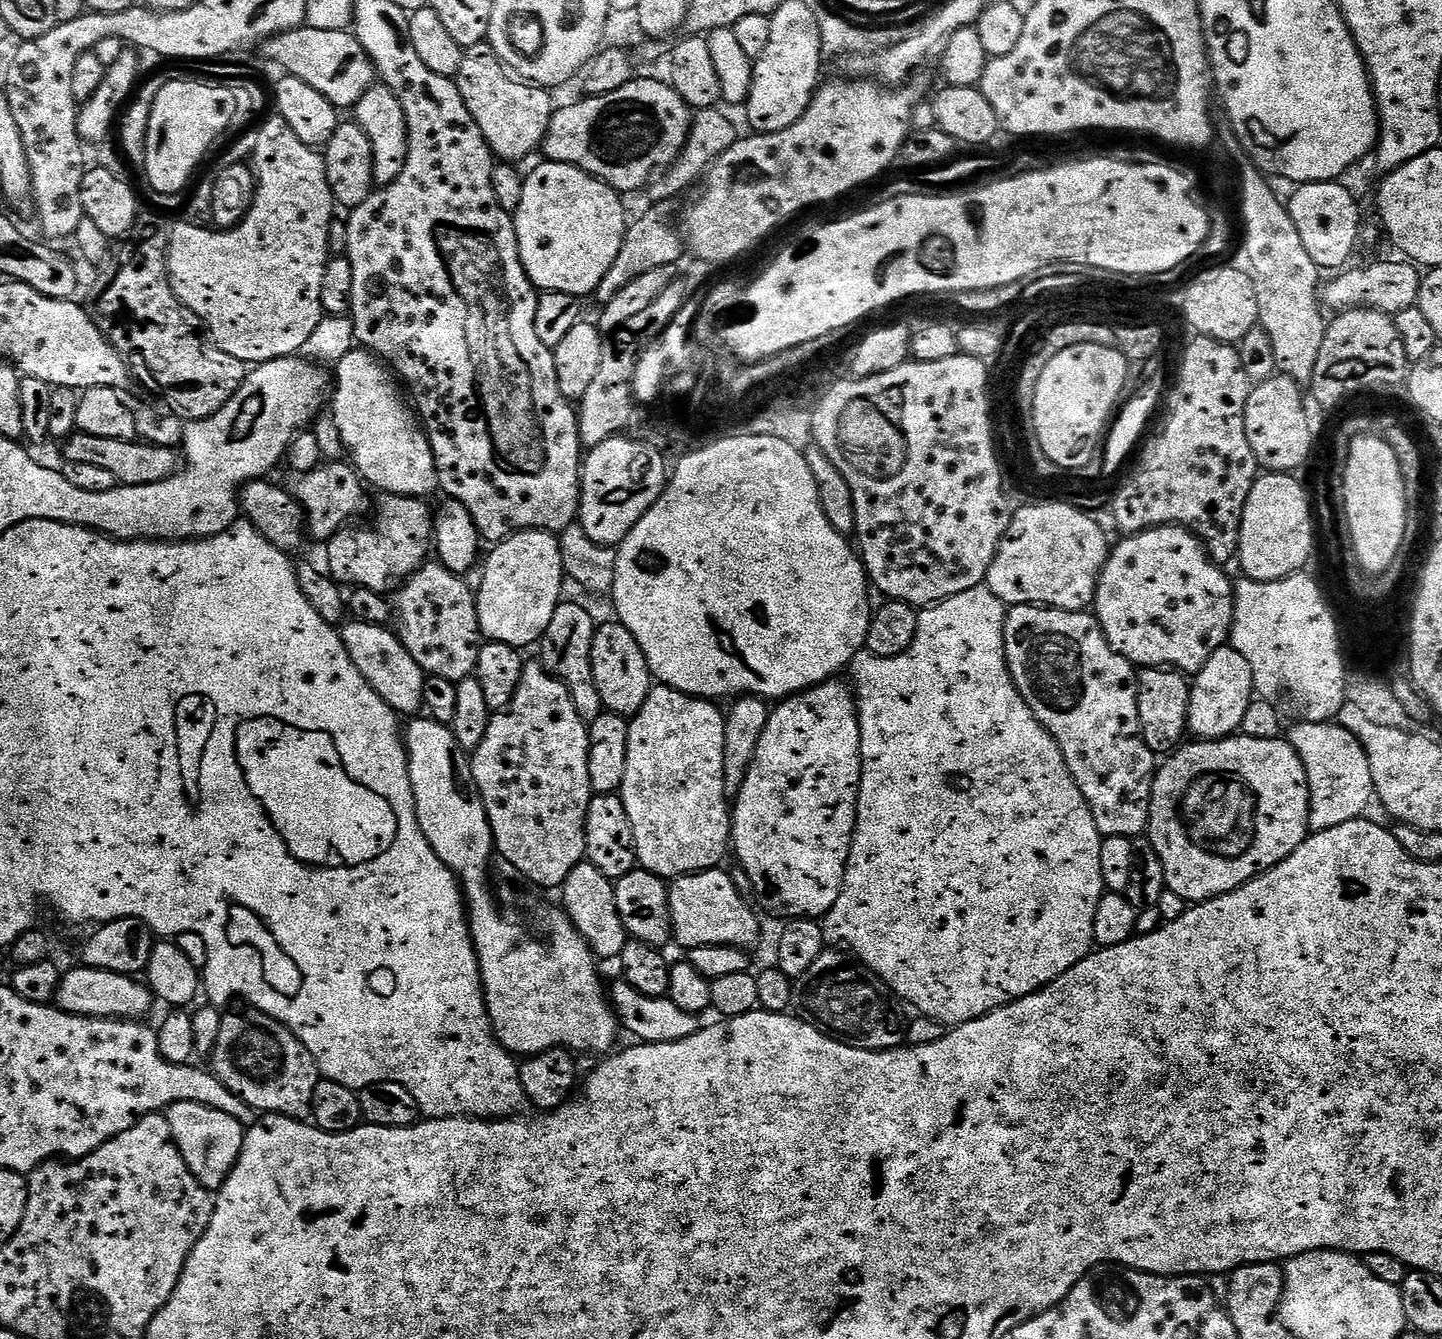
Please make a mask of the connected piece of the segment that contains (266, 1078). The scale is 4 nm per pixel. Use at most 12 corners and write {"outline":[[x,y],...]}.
{"outline":[[222,1015],[211,1071],[257,1113],[307,1121],[322,1079],[285,1024]]}

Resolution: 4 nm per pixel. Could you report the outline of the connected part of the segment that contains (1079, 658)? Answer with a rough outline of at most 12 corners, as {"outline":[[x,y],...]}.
{"outline":[[1017,604],[1004,653],[1101,837],[1148,831],[1137,669],[1091,611]]}

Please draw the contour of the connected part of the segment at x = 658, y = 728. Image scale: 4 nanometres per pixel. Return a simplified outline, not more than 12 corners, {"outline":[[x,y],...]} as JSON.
{"outline":[[653,687],[618,793],[639,867],[729,855],[723,711]]}

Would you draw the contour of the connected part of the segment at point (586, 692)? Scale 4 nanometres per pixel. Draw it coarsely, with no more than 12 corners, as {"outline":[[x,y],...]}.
{"outline":[[561,602],[539,663],[570,690],[589,726],[605,711],[592,681],[597,621]]}

